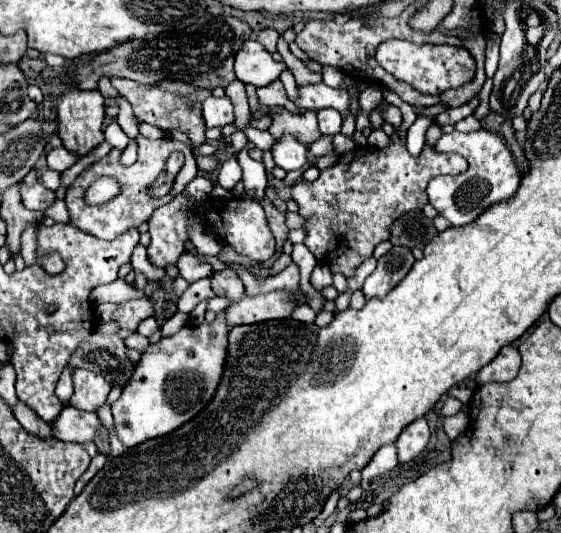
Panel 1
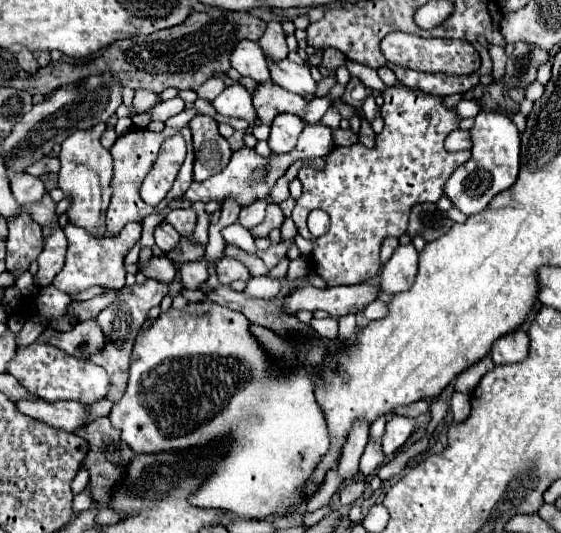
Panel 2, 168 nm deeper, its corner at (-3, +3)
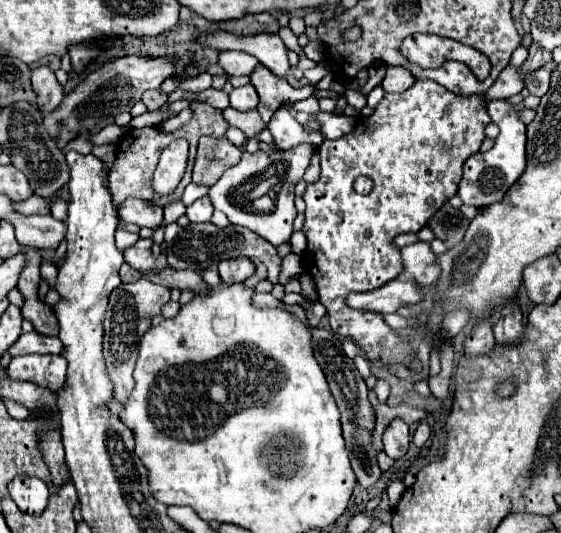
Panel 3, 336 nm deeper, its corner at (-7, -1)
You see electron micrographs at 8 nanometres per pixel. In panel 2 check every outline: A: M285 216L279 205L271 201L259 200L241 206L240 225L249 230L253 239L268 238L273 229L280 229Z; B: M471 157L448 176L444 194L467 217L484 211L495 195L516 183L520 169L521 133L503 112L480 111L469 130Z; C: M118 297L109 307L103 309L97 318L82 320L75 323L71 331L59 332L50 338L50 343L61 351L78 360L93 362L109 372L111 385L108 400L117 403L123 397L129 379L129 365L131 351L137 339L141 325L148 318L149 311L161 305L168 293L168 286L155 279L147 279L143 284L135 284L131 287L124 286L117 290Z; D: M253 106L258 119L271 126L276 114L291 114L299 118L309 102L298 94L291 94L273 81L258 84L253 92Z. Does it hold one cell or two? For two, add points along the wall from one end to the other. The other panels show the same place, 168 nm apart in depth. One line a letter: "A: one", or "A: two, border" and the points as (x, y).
A: two, border (267, 201), (263, 218), (249, 230)
B: one
C: two, border (97, 318), (107, 340), (104, 348), (98, 351), (90, 361)
D: one

